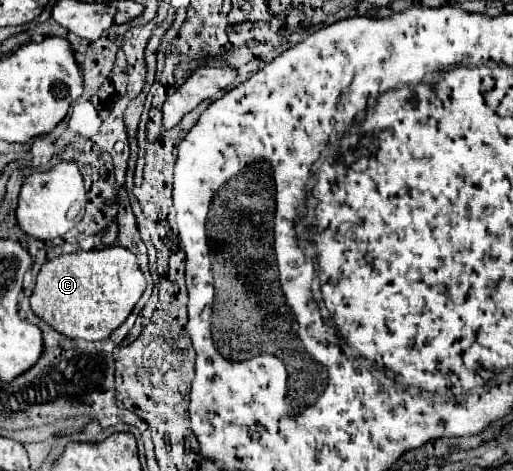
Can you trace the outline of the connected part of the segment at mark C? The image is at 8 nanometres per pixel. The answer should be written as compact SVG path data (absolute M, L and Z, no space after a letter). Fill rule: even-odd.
M120 246L90 252L78 250L48 260L42 266L30 306L38 318L68 338L102 340L130 316L144 290L144 274L130 250Z

